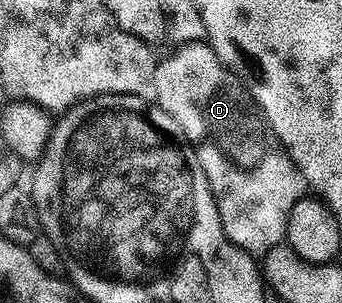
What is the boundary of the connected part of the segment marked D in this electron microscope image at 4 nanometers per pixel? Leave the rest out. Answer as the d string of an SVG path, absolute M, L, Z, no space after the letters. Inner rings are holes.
M207 42L182 43L173 51L176 51L173 55L157 62L154 101L163 111L170 113L174 121L178 121L180 134L198 148L202 173L206 173L226 237L249 255L263 257L269 249L285 242L290 209L294 209L297 201L306 195L302 173L253 103L249 88L224 66Z

